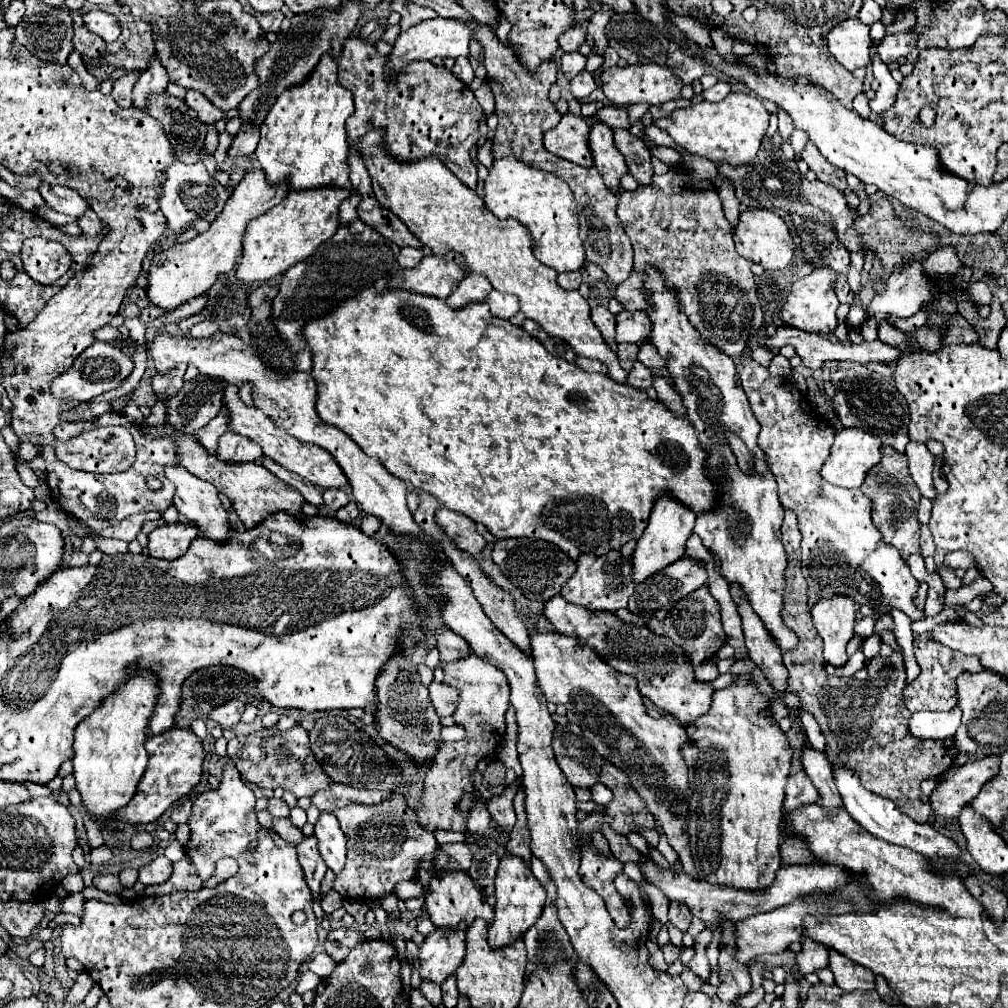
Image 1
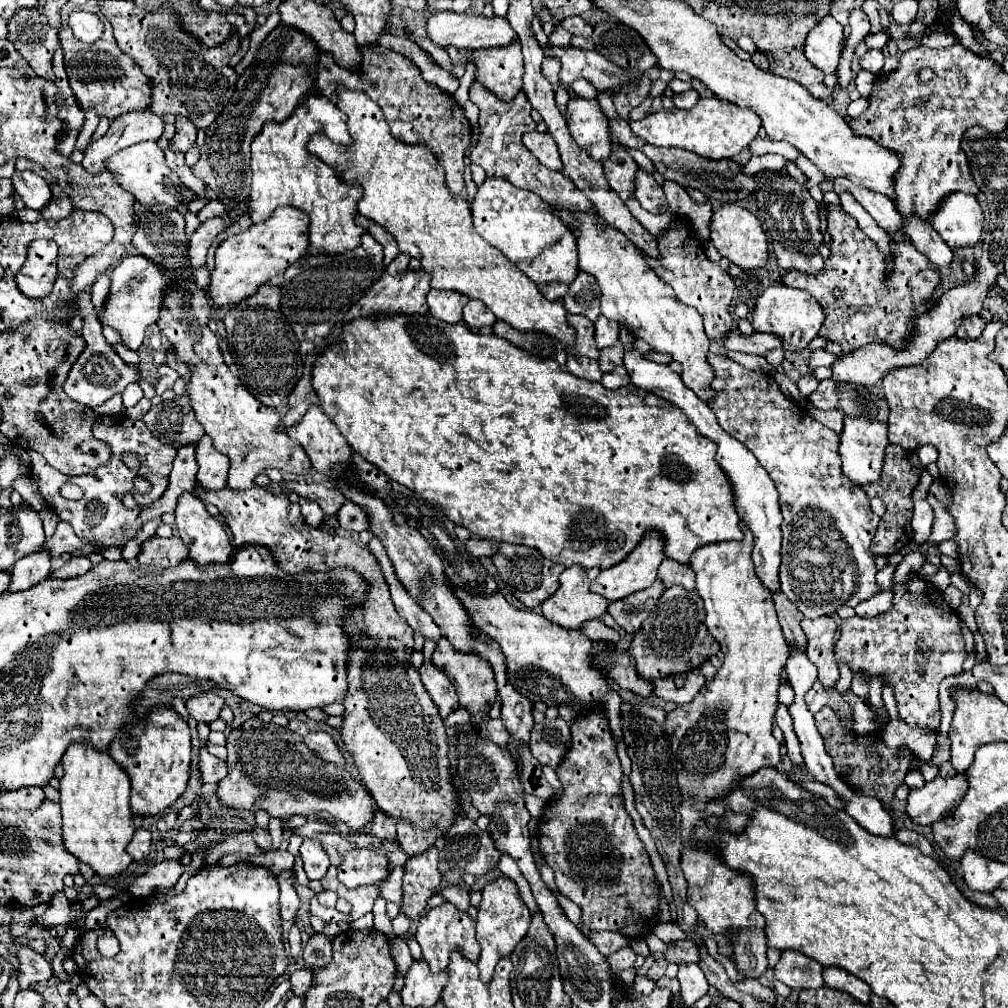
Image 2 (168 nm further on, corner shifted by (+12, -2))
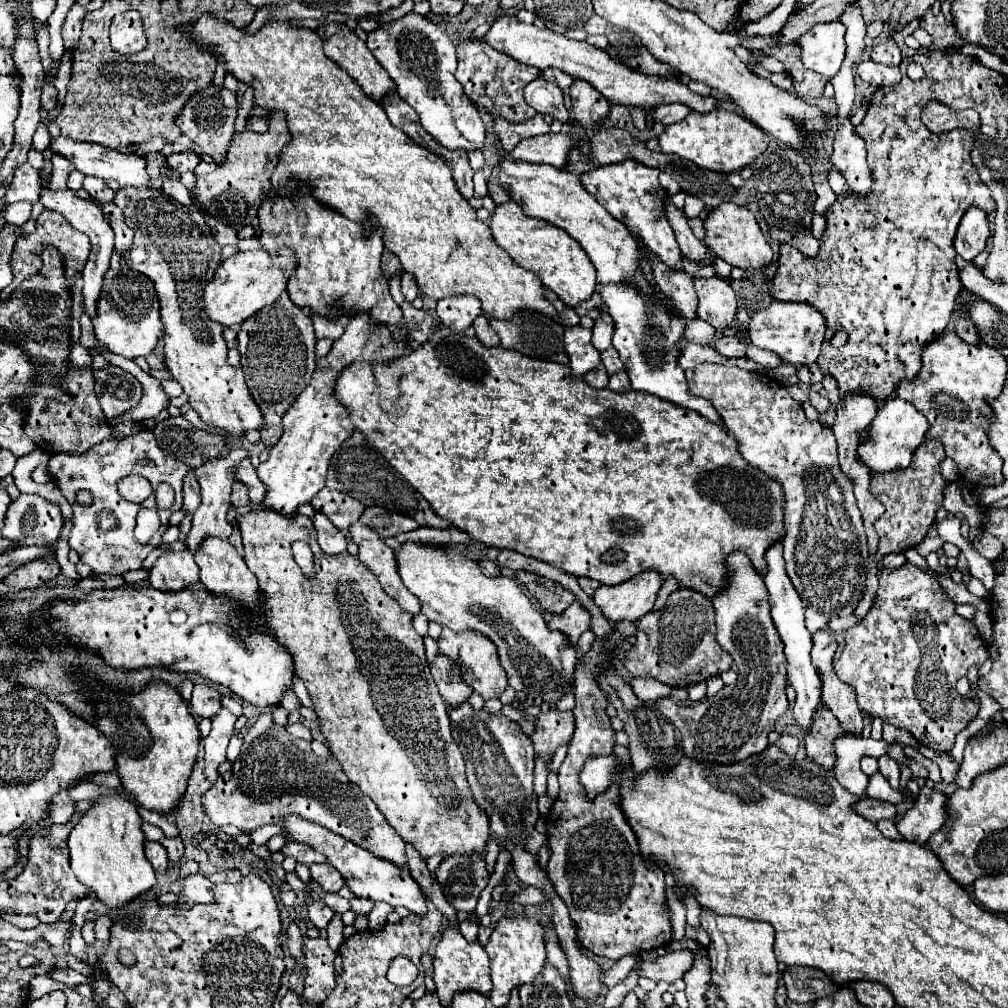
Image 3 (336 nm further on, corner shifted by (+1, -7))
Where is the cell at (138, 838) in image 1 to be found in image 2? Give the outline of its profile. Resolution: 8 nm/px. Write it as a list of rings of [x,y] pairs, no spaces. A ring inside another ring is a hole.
[[[136,829],[130,845],[128,845],[128,853],[136,859],[136,861],[144,861],[148,859],[150,853],[150,843],[152,843],[152,835],[148,829]]]

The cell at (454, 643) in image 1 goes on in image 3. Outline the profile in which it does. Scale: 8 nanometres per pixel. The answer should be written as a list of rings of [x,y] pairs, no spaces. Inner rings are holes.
[[[355,522],[351,528],[351,540],[359,546],[359,558],[361,562],[373,570],[373,574],[379,578],[383,590],[393,596],[399,606],[417,616],[421,614],[421,604],[415,594],[407,590],[407,586],[401,582],[401,576],[397,574],[397,560],[395,560],[395,550],[385,544],[383,538],[379,538],[369,526]]]

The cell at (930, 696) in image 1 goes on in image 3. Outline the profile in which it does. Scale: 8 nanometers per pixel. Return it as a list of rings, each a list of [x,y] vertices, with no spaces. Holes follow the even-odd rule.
[[[905,562],[897,570],[887,570],[883,566],[879,566],[879,570],[877,604],[857,626],[845,632],[845,650],[839,660],[835,660],[837,676],[855,688],[861,710],[871,716],[881,716],[887,724],[909,730],[913,738],[927,748],[947,754],[955,744],[957,732],[961,732],[977,716],[977,704],[973,700],[963,704],[955,690],[955,682],[967,674],[969,666],[983,664],[987,660],[985,644],[975,624],[955,612],[955,604],[947,592],[921,568]]]

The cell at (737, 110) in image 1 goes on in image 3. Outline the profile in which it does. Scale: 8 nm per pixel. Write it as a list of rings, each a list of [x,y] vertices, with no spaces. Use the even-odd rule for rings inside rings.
[[[711,110],[705,114],[691,112],[683,122],[669,124],[663,134],[659,134],[659,148],[665,154],[679,154],[685,160],[695,162],[701,168],[735,172],[749,166],[769,144],[769,136],[747,118],[729,110]]]

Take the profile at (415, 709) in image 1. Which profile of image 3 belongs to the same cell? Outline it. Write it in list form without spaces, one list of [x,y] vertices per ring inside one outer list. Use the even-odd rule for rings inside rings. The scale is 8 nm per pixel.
[[[251,510],[243,516],[237,516],[237,526],[241,530],[243,536],[243,546],[245,546],[245,562],[249,566],[249,570],[257,576],[259,580],[259,588],[265,594],[265,616],[267,616],[267,628],[271,630],[273,636],[277,636],[277,640],[291,652],[293,660],[295,660],[295,672],[297,676],[305,682],[311,698],[313,698],[313,706],[315,712],[321,720],[321,732],[323,736],[329,740],[329,748],[333,752],[333,756],[339,760],[339,764],[343,766],[347,778],[351,782],[355,782],[363,794],[367,794],[377,808],[385,814],[385,818],[389,820],[389,824],[395,828],[395,832],[405,840],[411,842],[419,854],[423,858],[429,858],[437,852],[441,852],[443,856],[451,856],[451,854],[465,854],[465,852],[483,852],[485,850],[485,842],[491,836],[489,830],[489,818],[487,814],[477,806],[477,802],[473,800],[473,796],[469,794],[469,784],[465,782],[465,760],[461,756],[459,746],[453,742],[451,736],[451,722],[449,722],[449,706],[445,704],[445,700],[441,698],[431,672],[429,672],[429,664],[425,660],[425,646],[423,646],[423,638],[415,632],[413,628],[413,616],[407,614],[405,610],[401,610],[401,606],[397,606],[395,598],[389,598],[389,594],[385,594],[385,590],[381,590],[381,584],[377,582],[377,578],[373,578],[373,572],[357,558],[351,556],[347,550],[341,554],[325,554],[315,540],[315,532],[313,532],[313,522],[307,516],[295,514],[293,518],[285,518],[283,514],[271,512],[271,510]],[[295,540],[303,540],[311,544],[313,550],[313,560],[315,560],[315,576],[309,578],[303,574],[303,570],[299,568],[299,564],[293,558],[291,552],[291,544]]]

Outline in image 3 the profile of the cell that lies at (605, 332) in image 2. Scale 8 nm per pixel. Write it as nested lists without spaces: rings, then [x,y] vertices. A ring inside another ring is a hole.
[[[601,314],[597,320],[595,320],[595,326],[593,326],[593,340],[591,344],[599,350],[599,352],[605,352],[609,346],[611,346],[611,340],[613,340],[613,318],[609,318],[609,314]]]

